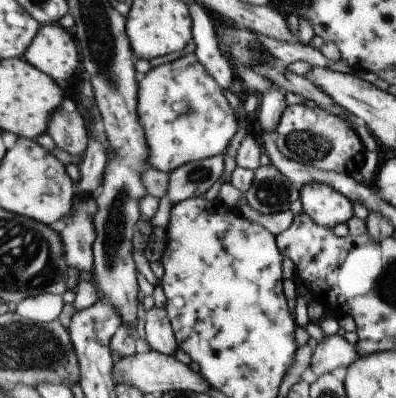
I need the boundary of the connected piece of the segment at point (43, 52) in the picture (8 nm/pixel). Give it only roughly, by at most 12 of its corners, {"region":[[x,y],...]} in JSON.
{"region":[[42,25],[24,58],[58,83],[82,66],[75,38]]}

